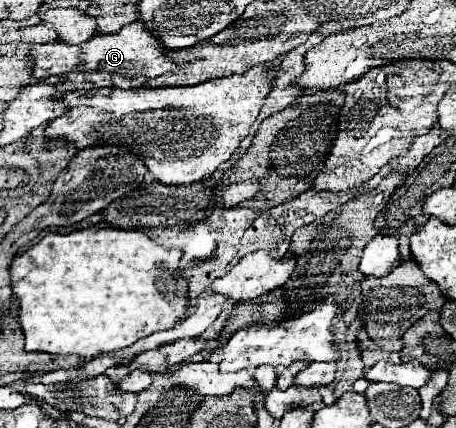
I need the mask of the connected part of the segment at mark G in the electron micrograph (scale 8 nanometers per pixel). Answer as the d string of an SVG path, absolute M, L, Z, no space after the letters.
M134 21L122 27L114 35L96 35L90 43L68 45L68 43L46 43L34 45L30 53L34 61L34 77L46 79L50 75L66 75L66 83L58 85L58 91L76 91L92 87L120 87L120 89L138 89L144 87L148 79L176 71L176 63L168 57L168 49L158 37L154 37L144 23Z

